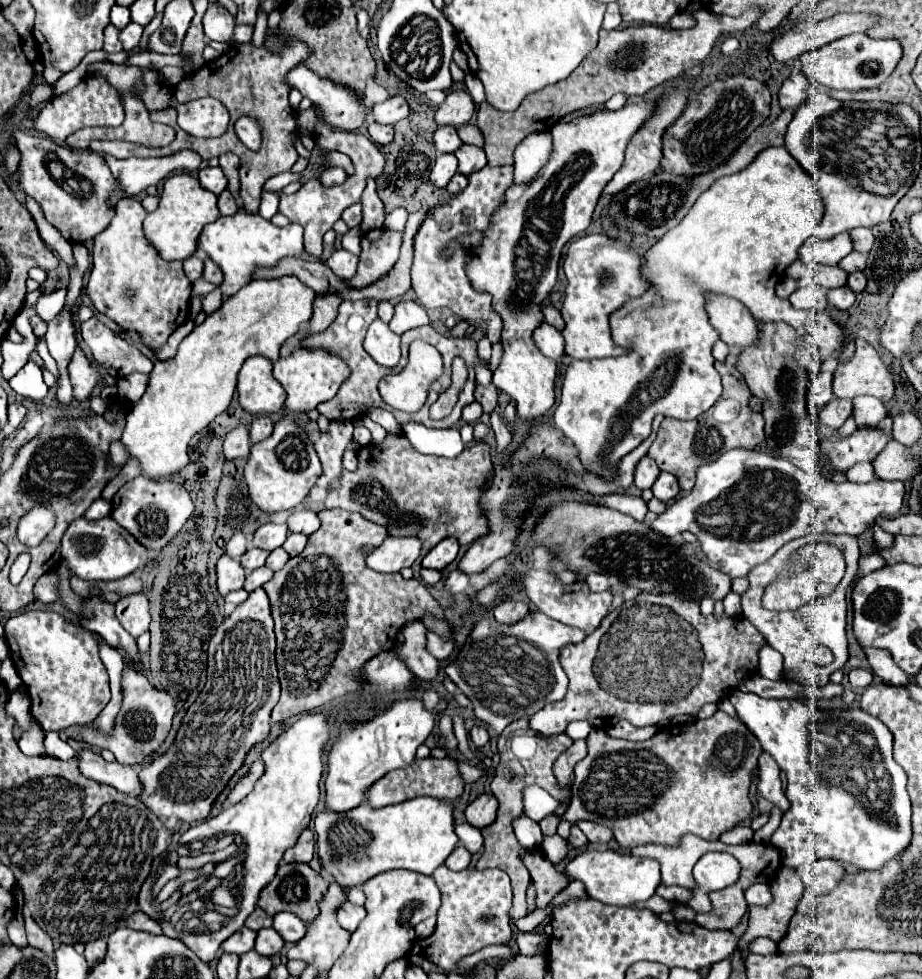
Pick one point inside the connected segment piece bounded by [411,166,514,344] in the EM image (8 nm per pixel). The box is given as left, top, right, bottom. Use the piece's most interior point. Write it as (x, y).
(439, 281)

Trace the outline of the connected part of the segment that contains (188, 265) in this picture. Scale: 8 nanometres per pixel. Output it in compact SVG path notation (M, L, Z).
M196 256L186 258L182 264L184 264L184 274L188 276L190 282L196 282L202 276L202 260L198 260Z

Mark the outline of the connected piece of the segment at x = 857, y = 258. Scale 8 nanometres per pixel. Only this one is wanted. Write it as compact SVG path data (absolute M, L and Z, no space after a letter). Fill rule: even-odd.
M852 252L852 254L848 254L846 258L842 258L840 262L838 262L838 266L842 268L842 270L846 270L848 274L852 274L852 272L858 272L858 270L864 270L864 266L866 266L866 254L862 254L862 252Z

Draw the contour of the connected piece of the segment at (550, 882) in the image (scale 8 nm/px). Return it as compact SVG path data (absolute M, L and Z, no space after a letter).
M532 848L526 850L524 856L524 866L528 868L534 884L536 884L536 904L538 908L546 908L554 896L564 890L568 886L568 878L564 878L564 872L556 870L544 856L544 852L540 848Z

